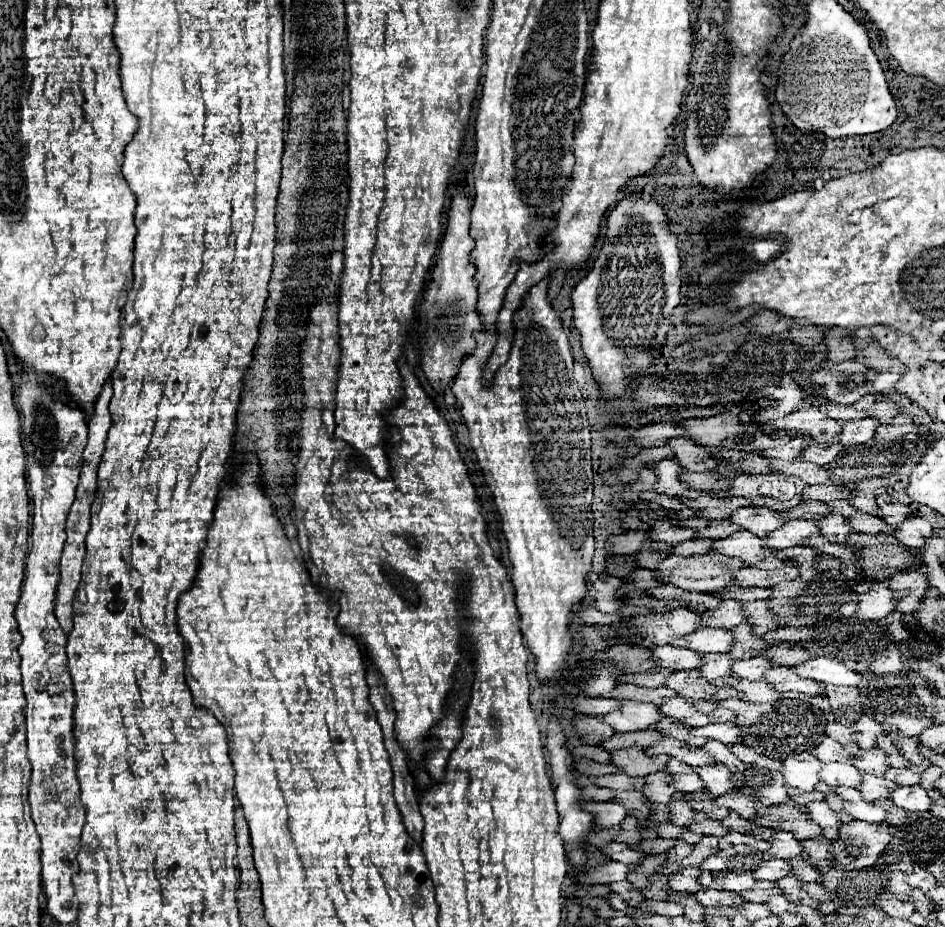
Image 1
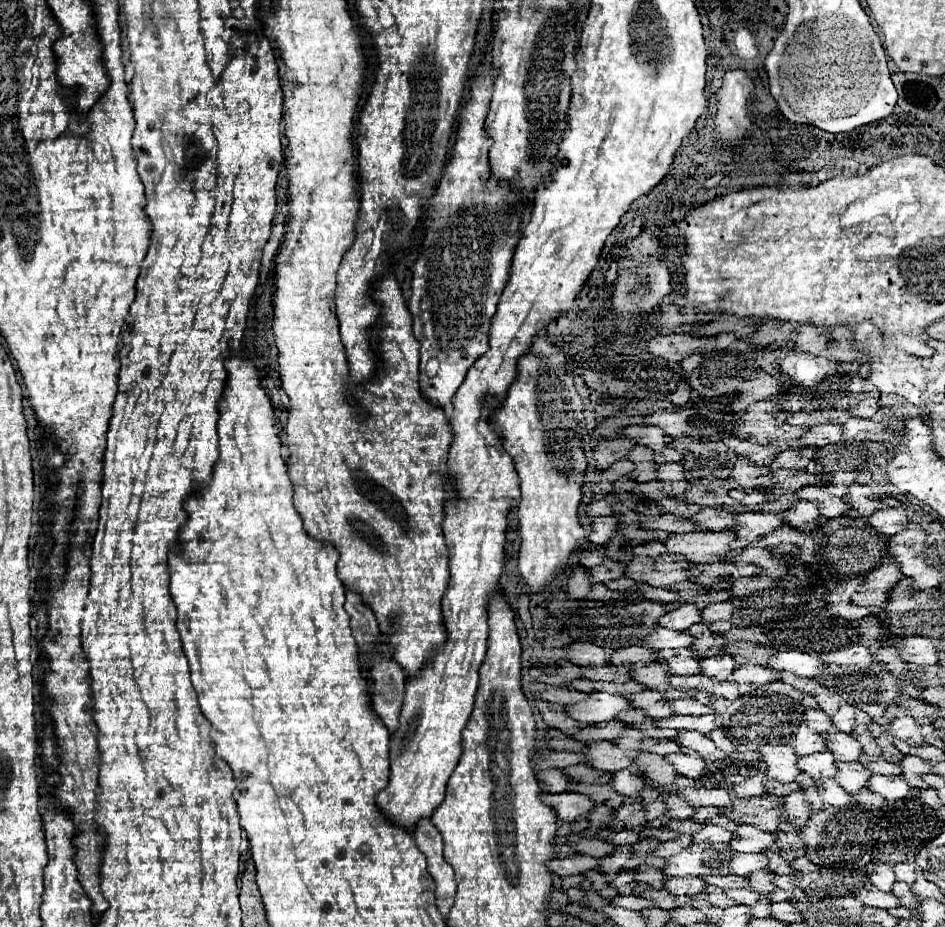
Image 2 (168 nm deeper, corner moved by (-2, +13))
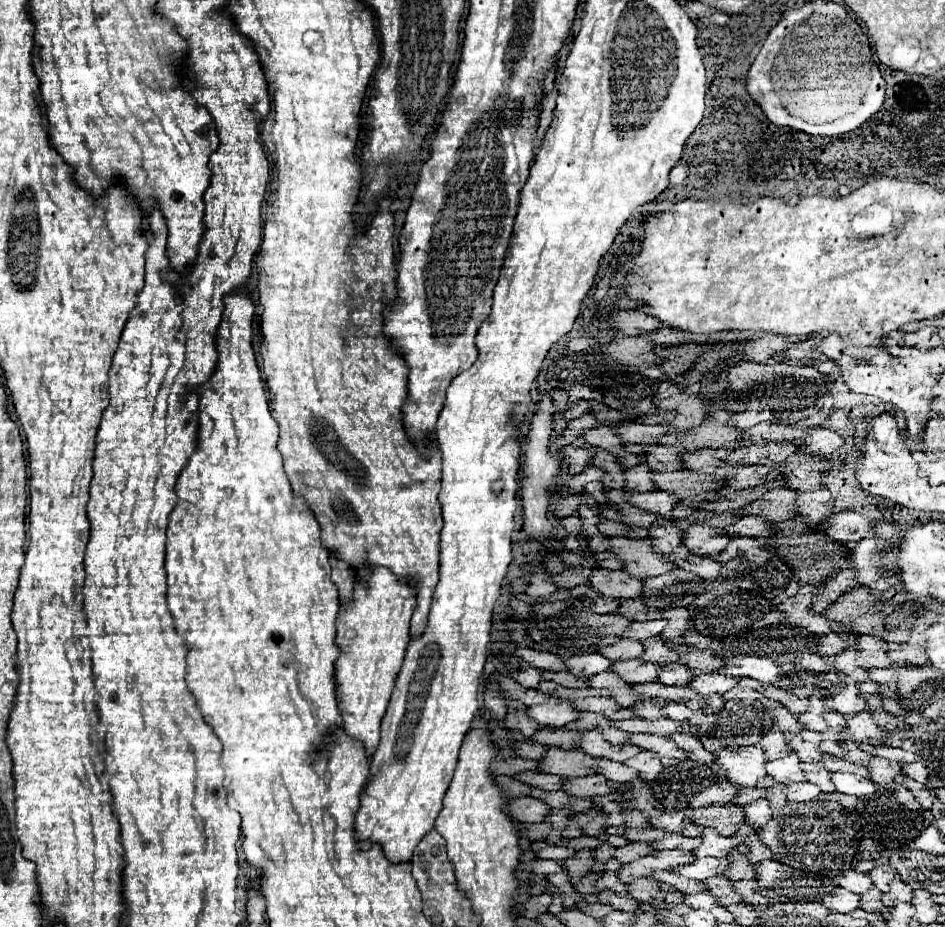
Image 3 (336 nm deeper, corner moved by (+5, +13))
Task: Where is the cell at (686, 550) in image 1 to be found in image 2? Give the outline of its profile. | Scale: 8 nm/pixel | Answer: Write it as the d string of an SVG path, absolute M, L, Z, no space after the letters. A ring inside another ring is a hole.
M649 542L649 544L639 544L633 548L635 556L659 556L663 552L661 542Z

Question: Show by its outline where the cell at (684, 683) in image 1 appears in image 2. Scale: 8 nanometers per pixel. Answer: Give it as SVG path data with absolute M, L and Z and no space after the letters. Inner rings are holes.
M647 664L647 666L641 666L641 668L631 668L629 678L639 682L641 686L645 686L649 690L661 692L665 700L675 700L679 696L691 696L689 690L679 692L679 690L669 686L669 674L665 672L663 664Z

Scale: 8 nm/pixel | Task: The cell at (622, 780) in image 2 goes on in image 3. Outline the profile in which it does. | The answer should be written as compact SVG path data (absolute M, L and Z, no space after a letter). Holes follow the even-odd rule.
M596 774L592 776L584 776L584 778L568 778L566 780L566 786L564 786L566 792L574 794L574 796L582 796L582 798L594 798L594 796L606 796L610 794L610 786L606 784L604 778L596 778Z

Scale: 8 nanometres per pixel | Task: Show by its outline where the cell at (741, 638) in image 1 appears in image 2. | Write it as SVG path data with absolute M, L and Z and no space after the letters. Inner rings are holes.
M699 622L699 624L693 624L685 634L693 636L695 642L689 646L693 658L709 658L709 656L715 656L723 650L725 646L725 640L719 636L719 634L713 634L705 622Z

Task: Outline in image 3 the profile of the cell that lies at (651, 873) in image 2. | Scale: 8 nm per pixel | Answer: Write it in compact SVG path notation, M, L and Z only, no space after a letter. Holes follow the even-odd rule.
M612 866L606 868L606 872L602 874L602 878L596 882L598 890L614 890L618 892L620 896L622 894L628 894L628 884L624 884L620 878L618 878L618 870L614 870Z

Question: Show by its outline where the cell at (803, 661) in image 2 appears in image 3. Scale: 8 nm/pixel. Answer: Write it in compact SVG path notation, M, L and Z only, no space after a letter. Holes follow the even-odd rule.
M738 654L734 658L724 658L724 670L720 672L726 676L748 676L770 684L776 684L782 678L780 664L766 656L760 658L754 654Z

